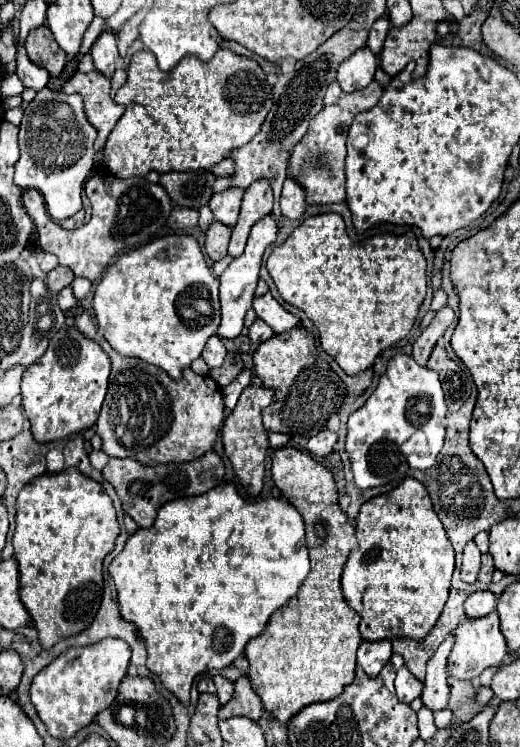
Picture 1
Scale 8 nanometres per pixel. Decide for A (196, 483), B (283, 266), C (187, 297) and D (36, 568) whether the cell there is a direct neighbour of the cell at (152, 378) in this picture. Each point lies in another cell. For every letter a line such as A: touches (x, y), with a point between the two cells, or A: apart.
A: touches (160, 463)
B: apart
C: touches (143, 361)
D: apart

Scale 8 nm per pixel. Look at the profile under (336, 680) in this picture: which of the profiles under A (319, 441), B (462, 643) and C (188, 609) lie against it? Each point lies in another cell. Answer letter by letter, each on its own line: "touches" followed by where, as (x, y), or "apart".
A: touches (310, 454)
B: apart
C: touches (302, 582)

